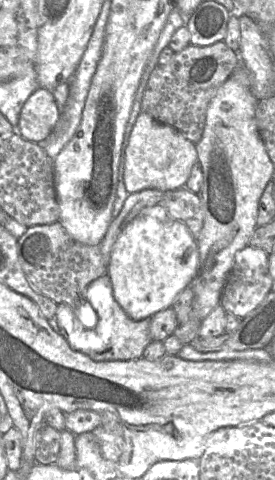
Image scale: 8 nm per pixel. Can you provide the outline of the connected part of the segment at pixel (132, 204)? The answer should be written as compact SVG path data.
M144 189L129 194L120 214L110 223L103 240L99 244L100 251L107 262L107 266L112 248L125 226L143 209L160 204L164 197L164 193L165 192L158 189Z

